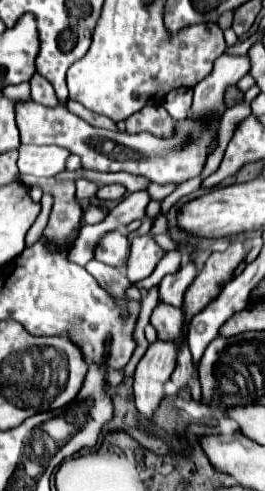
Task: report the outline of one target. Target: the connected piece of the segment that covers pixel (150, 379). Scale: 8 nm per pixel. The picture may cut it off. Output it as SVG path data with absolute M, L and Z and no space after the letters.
M155 340L143 354L133 376L135 380L133 388L135 388L137 410L145 418L151 418L153 412L157 410L163 398L163 386L175 370L177 354L179 354L177 342L165 342L165 340Z

